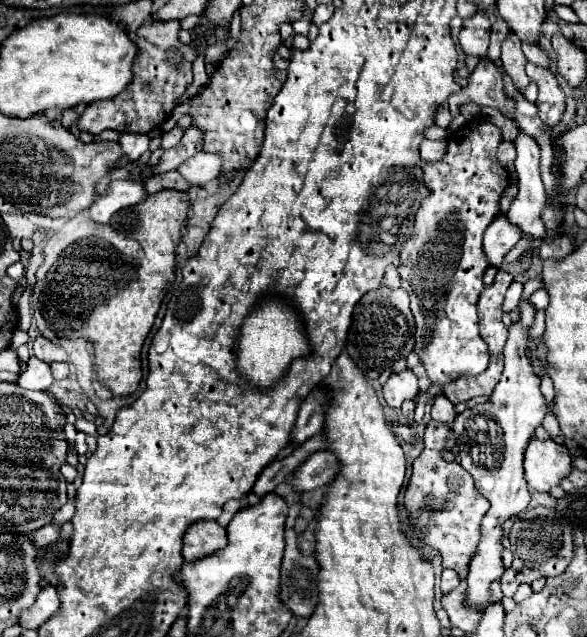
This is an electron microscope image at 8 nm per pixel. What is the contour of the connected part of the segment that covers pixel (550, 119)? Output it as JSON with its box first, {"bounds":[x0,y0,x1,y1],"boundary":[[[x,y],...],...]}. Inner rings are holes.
{"bounds":[525,62,565,128],"boundary":[[[527,62],[525,66],[527,76],[531,80],[537,82],[539,86],[539,96],[537,96],[537,108],[539,108],[539,118],[543,120],[543,124],[555,128],[561,122],[561,116],[565,112],[565,94],[559,88],[555,76],[541,66],[535,66],[531,62]]]}

